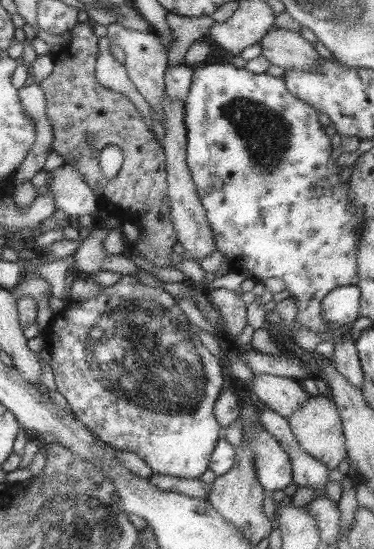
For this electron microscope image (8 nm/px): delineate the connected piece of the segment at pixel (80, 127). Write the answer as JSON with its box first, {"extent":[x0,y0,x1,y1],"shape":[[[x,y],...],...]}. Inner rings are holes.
{"extent":[38,19,176,268],"shape":[[[87,19],[75,25],[69,34],[71,39],[59,51],[53,54],[54,68],[51,74],[38,85],[43,91],[46,107],[46,118],[52,129],[52,143],[50,148],[64,159],[64,164],[71,164],[81,178],[85,180],[95,193],[99,209],[105,212],[111,220],[121,223],[133,223],[139,231],[139,238],[135,241],[135,250],[141,257],[149,262],[153,268],[168,267],[172,265],[170,255],[173,254],[172,246],[176,244],[176,235],[169,219],[169,197],[167,197],[165,154],[153,131],[149,131],[143,117],[139,115],[133,103],[122,94],[105,88],[95,80],[94,66],[97,58],[98,38],[93,34],[94,21]],[[85,134],[91,136],[91,143],[87,143]],[[115,145],[123,153],[120,170],[107,180],[99,168],[99,153],[105,146]]]}

